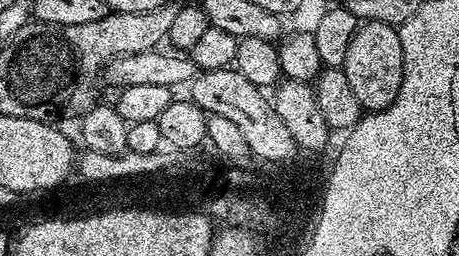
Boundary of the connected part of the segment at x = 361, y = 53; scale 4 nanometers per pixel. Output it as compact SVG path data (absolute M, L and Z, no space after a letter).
M365 21L357 25L354 40L350 40L350 49L346 51L343 67L346 80L350 80L350 89L358 96L358 104L368 112L385 110L398 96L402 88L404 57L402 40L397 27L387 26L384 22Z

